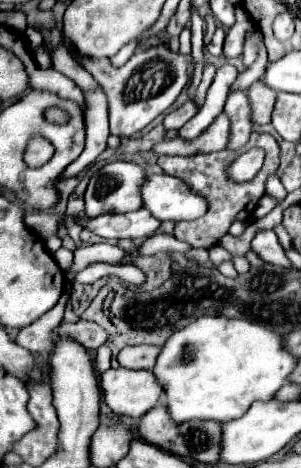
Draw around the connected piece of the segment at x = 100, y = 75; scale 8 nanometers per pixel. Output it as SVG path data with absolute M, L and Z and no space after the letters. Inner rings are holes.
M167 44L151 46L147 50L135 52L129 62L121 68L113 68L109 60L83 60L77 58L79 64L91 72L91 76L101 84L107 102L109 102L109 124L111 134L125 138L143 130L149 122L153 122L159 114L163 114L183 92L189 82L189 64L191 56L181 52L173 52Z

